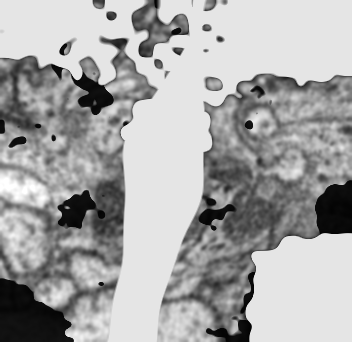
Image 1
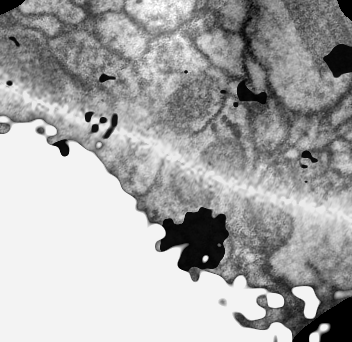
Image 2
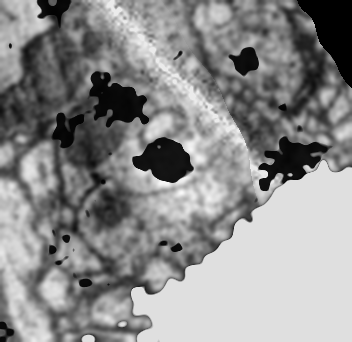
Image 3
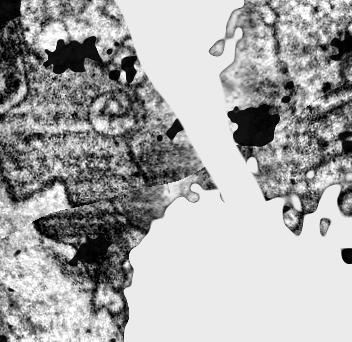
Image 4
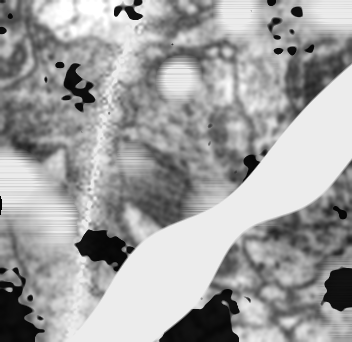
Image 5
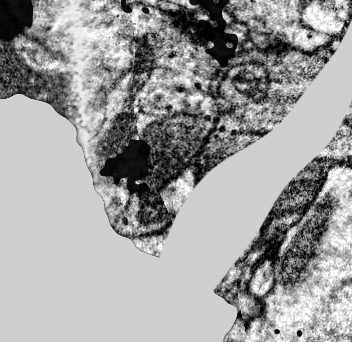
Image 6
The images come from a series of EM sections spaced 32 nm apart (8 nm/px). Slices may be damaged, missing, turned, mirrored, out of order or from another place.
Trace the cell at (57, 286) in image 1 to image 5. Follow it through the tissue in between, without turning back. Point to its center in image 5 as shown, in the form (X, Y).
(311, 335)

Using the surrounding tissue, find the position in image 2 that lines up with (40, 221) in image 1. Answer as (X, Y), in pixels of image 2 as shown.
(152, 29)

